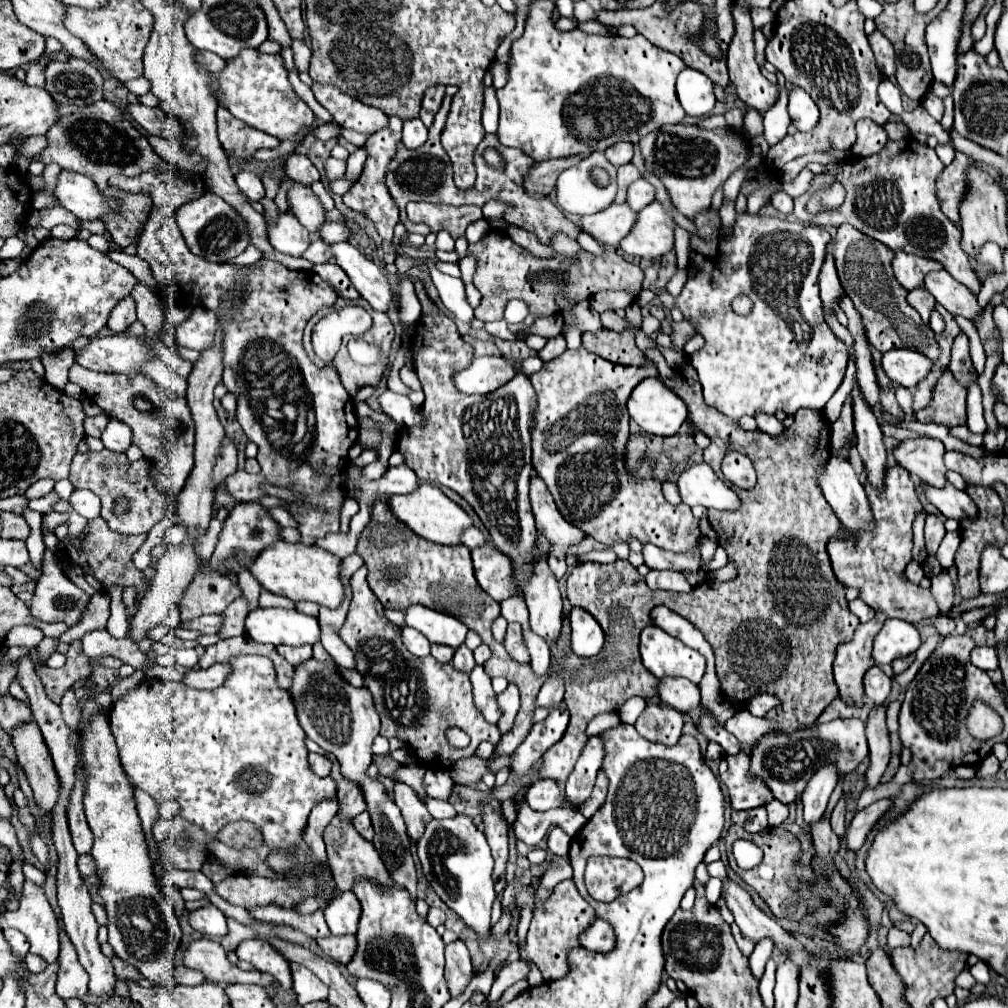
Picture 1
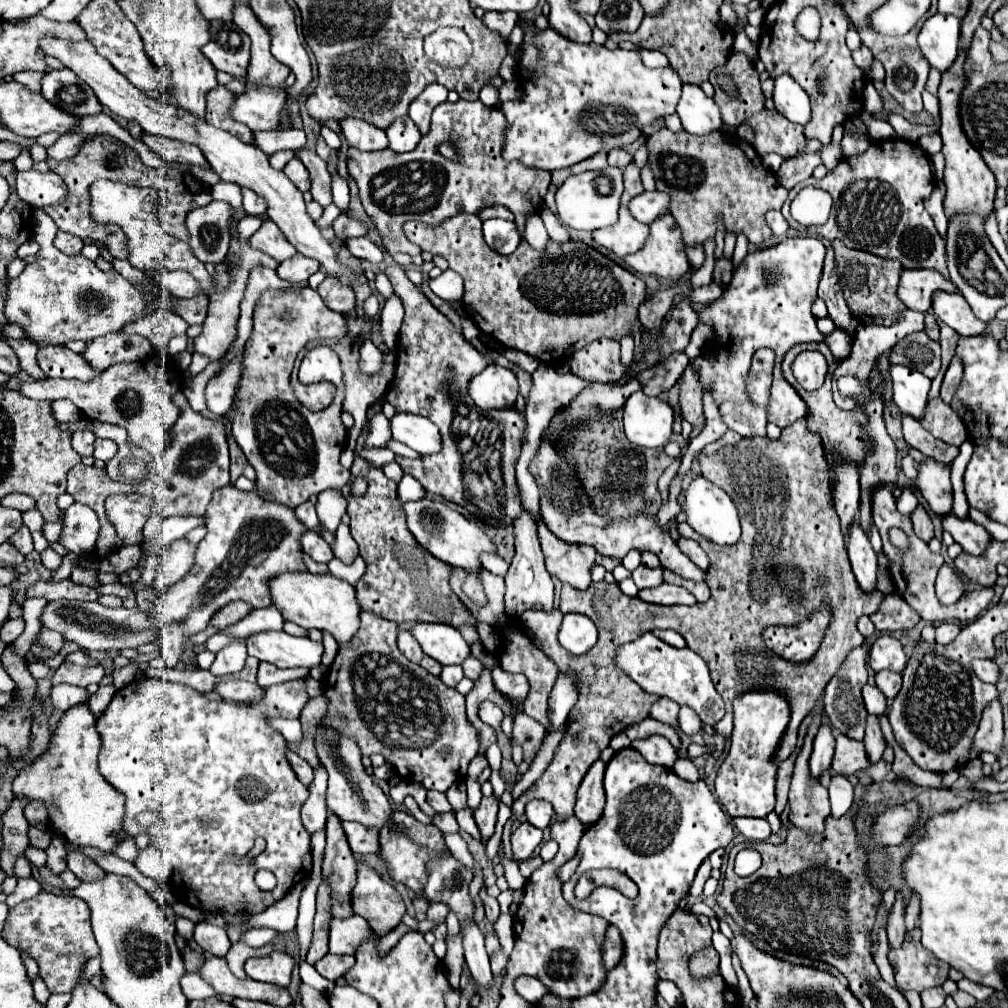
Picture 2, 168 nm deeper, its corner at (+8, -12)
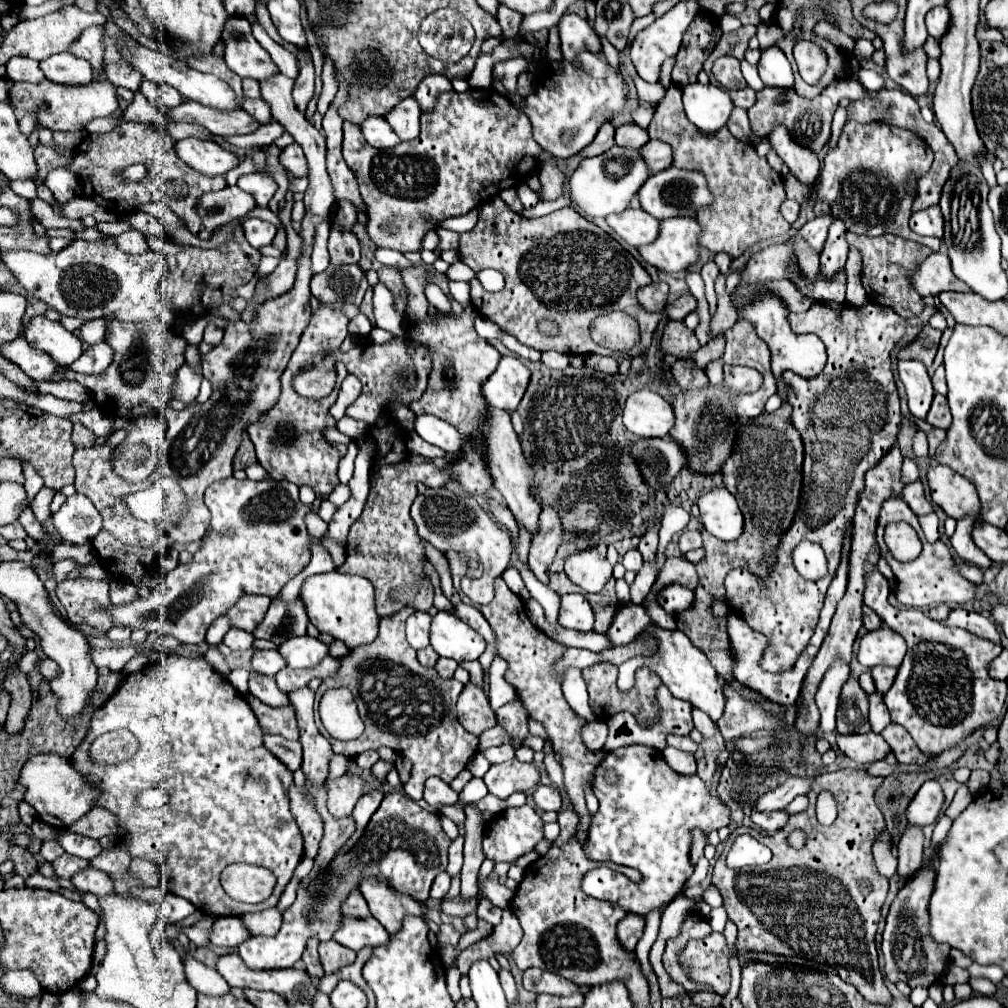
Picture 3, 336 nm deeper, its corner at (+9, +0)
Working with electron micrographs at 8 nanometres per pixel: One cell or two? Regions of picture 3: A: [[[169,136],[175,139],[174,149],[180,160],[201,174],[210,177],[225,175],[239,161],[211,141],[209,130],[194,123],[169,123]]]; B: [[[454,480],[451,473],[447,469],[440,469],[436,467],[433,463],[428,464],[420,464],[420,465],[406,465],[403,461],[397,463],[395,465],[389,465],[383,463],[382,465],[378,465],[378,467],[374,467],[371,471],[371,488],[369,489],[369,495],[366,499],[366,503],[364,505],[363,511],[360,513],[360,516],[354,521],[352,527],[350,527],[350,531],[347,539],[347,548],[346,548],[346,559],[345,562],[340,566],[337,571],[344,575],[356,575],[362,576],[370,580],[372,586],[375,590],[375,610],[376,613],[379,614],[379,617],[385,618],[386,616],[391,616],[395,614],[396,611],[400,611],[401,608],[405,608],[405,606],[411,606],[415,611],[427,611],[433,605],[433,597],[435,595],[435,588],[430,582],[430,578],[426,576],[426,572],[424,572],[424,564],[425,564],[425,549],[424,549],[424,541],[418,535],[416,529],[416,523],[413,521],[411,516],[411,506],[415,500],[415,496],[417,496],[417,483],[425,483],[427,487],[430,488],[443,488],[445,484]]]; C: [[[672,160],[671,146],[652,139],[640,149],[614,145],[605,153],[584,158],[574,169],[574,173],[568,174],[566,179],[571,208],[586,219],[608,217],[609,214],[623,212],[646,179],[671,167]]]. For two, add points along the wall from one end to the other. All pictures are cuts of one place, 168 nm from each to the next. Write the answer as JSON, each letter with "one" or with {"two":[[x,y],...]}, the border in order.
{"A":{"two":[[209,138],[205,139],[189,135],[178,138],[175,141]]},"B":"one","C":{"two":[[638,149],[637,152],[644,162],[646,172],[649,175]]}}

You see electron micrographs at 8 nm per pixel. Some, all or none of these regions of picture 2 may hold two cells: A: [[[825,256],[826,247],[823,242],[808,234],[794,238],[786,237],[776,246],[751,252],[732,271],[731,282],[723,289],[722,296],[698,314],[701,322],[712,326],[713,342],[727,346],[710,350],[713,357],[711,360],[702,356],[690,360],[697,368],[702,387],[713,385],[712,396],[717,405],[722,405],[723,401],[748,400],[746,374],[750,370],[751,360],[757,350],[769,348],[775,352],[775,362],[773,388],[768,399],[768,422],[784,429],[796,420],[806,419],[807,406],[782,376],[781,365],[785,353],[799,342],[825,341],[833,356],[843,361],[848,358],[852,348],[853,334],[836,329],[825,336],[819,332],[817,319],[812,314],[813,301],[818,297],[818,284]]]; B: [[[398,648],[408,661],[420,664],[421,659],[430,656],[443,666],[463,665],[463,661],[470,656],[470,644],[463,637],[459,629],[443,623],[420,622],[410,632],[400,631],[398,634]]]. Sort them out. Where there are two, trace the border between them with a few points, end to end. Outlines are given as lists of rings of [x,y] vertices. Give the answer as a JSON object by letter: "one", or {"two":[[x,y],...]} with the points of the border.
{"A":"one","B":{"two":[[409,633],[416,639],[426,655]]}}

